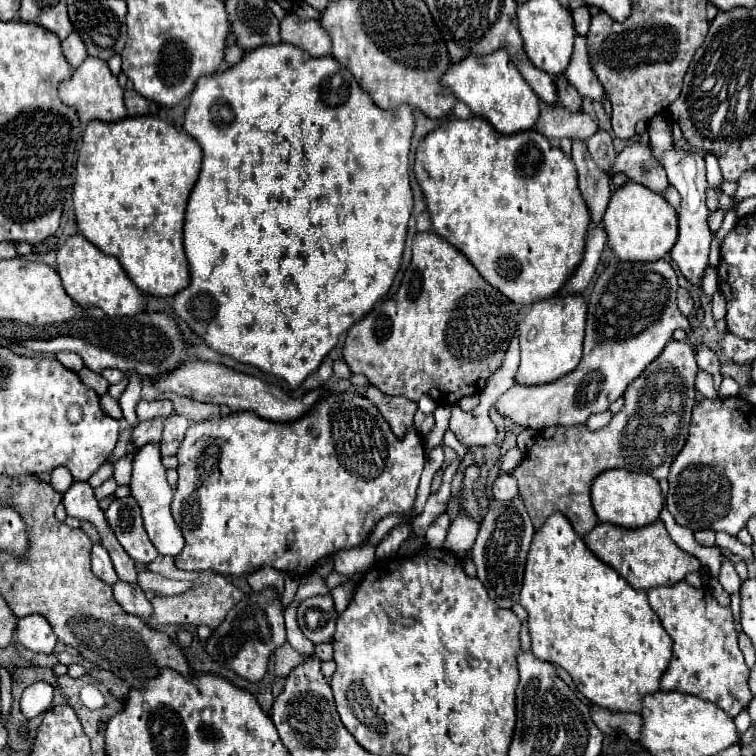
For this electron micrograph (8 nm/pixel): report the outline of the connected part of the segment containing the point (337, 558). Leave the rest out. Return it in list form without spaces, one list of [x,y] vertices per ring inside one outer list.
[[[361,546],[353,550],[341,550],[333,556],[335,570],[345,576],[353,576],[357,572],[365,572],[373,566],[375,562],[375,548],[377,546]]]

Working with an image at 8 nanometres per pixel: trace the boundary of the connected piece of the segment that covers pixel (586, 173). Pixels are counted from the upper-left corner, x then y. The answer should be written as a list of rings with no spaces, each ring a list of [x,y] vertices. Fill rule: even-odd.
[[[573,138],[573,152],[571,158],[577,166],[579,172],[579,188],[581,194],[589,206],[591,212],[591,220],[599,222],[605,214],[605,208],[609,204],[611,198],[611,190],[609,190],[609,176],[605,172],[601,172],[601,168],[597,168],[597,164],[591,160],[585,142],[579,138]]]

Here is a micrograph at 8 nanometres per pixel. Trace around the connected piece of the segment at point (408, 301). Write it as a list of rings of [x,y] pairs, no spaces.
[[[435,232],[415,234],[409,274],[411,284],[401,282],[393,298],[377,302],[375,308],[347,332],[343,358],[351,372],[363,374],[387,396],[403,396],[417,402],[423,394],[429,394],[439,406],[453,406],[465,396],[479,394],[487,378],[501,366],[519,322],[519,308],[485,282],[461,250],[453,248]]]

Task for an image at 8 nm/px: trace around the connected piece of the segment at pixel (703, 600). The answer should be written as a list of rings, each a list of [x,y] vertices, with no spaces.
[[[687,582],[657,586],[647,594],[653,612],[673,638],[673,658],[661,678],[661,690],[693,694],[717,704],[735,718],[749,706],[753,694],[747,684],[749,668],[737,646],[737,630],[731,608],[721,606],[707,590],[697,590]]]

